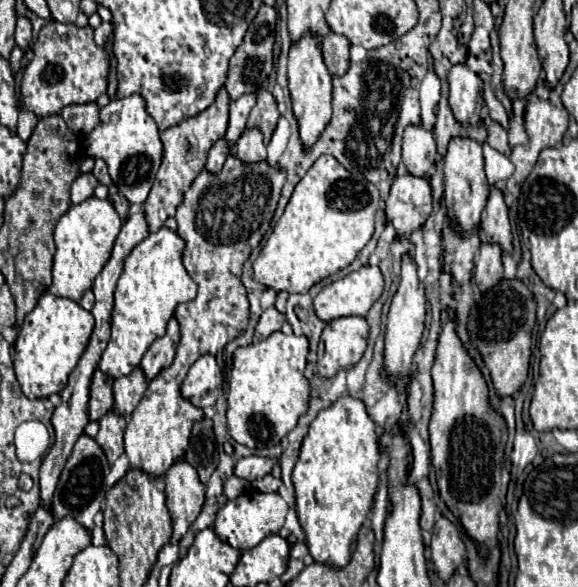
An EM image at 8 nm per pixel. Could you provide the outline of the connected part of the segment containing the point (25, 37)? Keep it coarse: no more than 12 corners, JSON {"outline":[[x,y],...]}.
{"outline":[[18,17],[16,45],[26,49],[32,41],[32,23]]}

